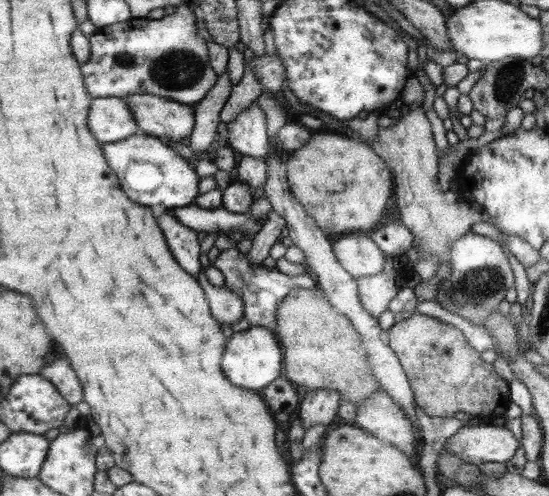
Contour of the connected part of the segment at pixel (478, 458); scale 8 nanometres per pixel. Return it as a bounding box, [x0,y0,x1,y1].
[445,420,520,465]

